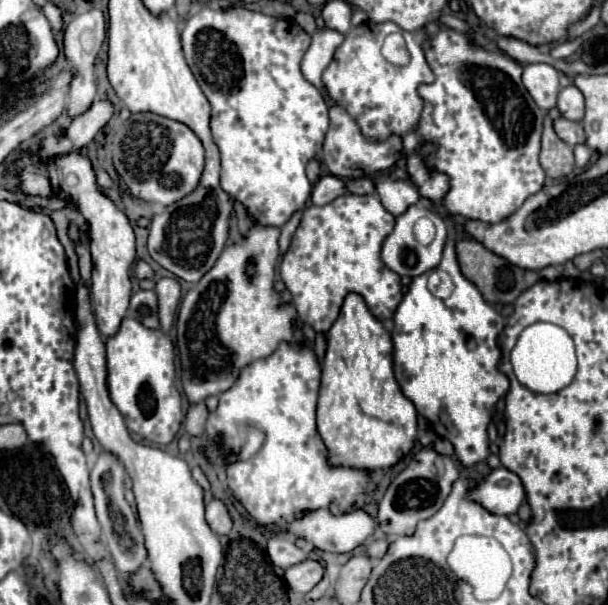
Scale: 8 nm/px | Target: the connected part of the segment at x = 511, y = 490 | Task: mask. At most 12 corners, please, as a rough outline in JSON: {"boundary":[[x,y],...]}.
{"boundary":[[499,467],[469,493],[491,513],[517,513],[525,487]]}

